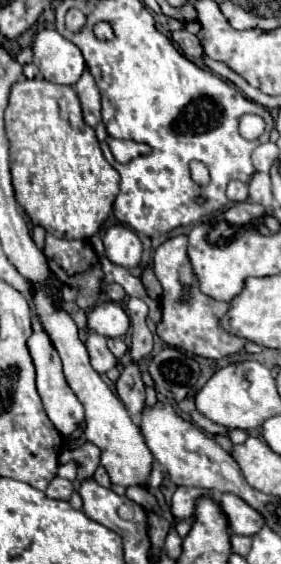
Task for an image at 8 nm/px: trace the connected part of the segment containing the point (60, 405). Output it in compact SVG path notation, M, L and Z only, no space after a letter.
M34 330L32 332L32 336L28 338L28 350L30 350L32 362L34 362L34 368L36 368L36 388L38 388L38 394L42 398L42 402L44 402L46 414L52 420L52 424L56 426L56 430L66 438L84 420L84 406L80 404L76 394L70 390L70 386L68 386L68 382L66 382L66 378L62 374L60 356L58 356L50 336L44 330Z

